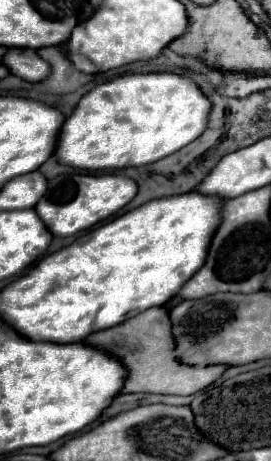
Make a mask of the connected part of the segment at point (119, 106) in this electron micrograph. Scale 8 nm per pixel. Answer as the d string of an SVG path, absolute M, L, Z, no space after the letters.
M149 72L149 74L127 74L113 78L95 86L87 92L77 104L75 112L65 120L55 156L61 164L69 164L85 170L111 170L111 168L127 168L127 166L143 166L157 162L183 146L197 140L207 130L209 114L213 102L201 92L201 88L183 74L175 72Z

